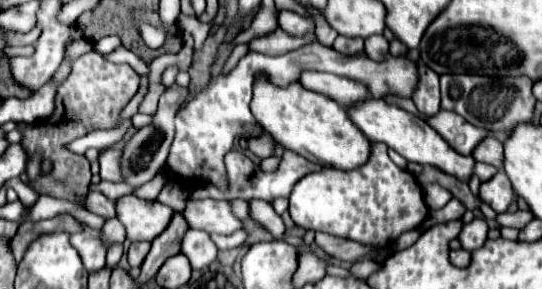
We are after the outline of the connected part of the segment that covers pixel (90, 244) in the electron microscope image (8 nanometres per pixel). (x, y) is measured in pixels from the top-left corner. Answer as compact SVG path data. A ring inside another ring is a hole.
M83 225L83 231L71 233L71 245L75 245L75 249L79 251L87 271L97 271L105 267L107 243L103 241L101 229L91 229L89 225Z

